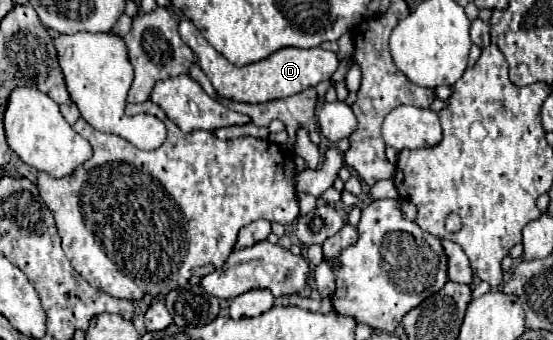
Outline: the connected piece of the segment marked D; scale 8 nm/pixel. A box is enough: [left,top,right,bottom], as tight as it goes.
[178,18,337,104]

